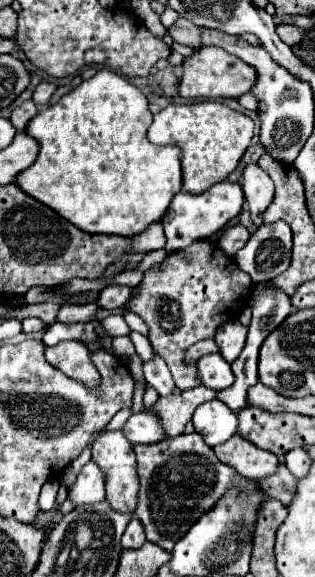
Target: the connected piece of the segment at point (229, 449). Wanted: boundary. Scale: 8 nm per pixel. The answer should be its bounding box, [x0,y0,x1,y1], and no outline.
[214,434,280,480]

